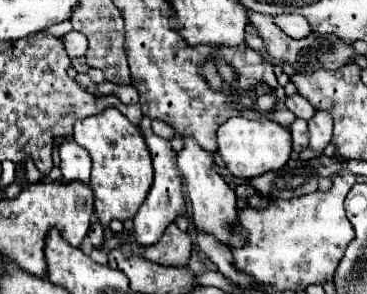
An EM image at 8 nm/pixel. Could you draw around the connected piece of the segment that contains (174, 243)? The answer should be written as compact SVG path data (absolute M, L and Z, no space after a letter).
M170 223L162 239L148 249L140 249L140 255L158 265L186 267L190 259L190 247L192 247L192 239L188 237L188 233L180 231L174 223Z

